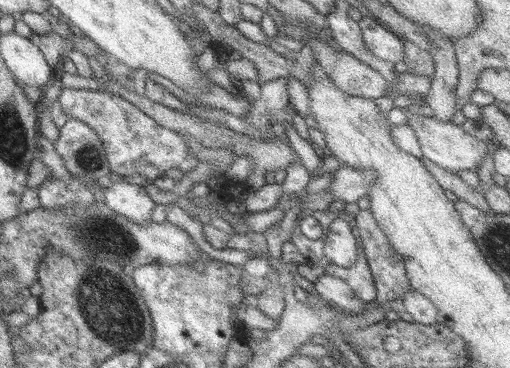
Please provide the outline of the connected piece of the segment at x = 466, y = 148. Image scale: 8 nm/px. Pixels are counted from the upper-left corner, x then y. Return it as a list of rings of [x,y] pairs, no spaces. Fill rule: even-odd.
[[[413,114],[406,123],[416,135],[422,157],[436,166],[442,167],[451,173],[461,173],[461,171],[476,171],[483,158],[488,153],[488,141],[482,141],[476,136],[466,133],[461,125],[452,122],[439,121],[430,114],[421,116]]]

